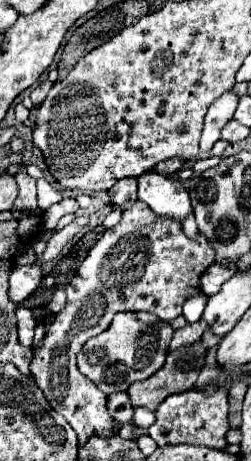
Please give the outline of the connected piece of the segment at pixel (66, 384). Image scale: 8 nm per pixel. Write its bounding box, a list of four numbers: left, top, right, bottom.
[30,201,214,443]

